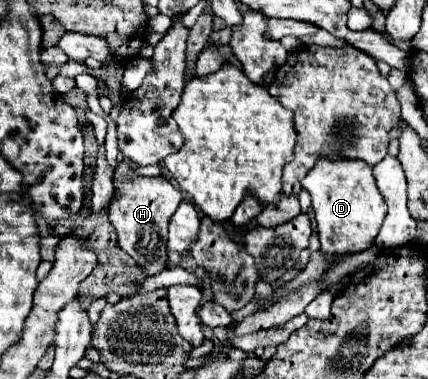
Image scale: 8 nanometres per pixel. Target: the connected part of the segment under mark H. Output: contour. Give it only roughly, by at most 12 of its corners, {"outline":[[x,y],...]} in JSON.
{"outline":[[115,172],[119,248],[147,276],[167,268],[181,192],[163,176]]}

